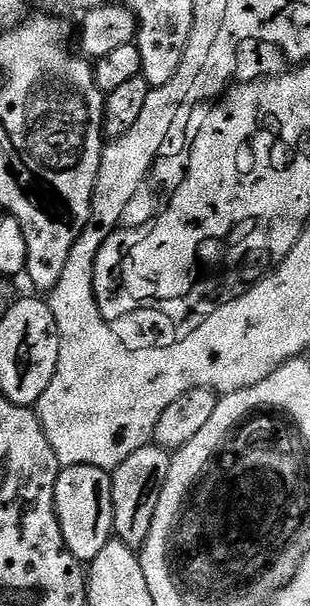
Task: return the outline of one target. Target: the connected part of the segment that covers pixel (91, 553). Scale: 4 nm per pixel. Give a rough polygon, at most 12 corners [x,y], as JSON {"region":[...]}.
{"region":[[69,465],[55,488],[65,547],[81,563],[113,540],[111,473]]}

